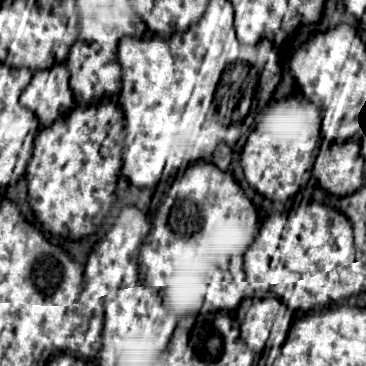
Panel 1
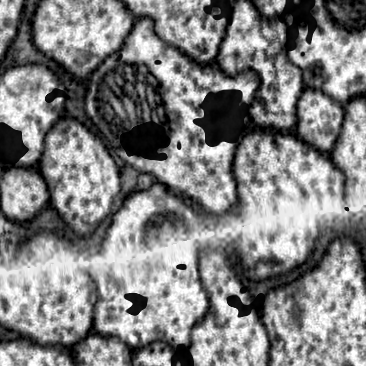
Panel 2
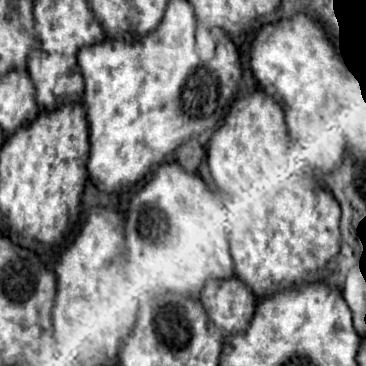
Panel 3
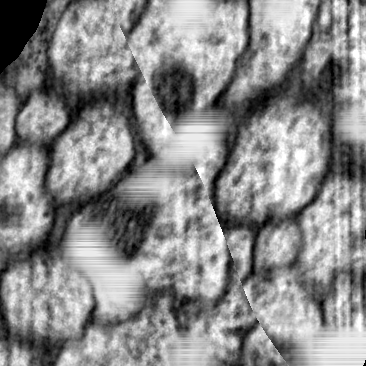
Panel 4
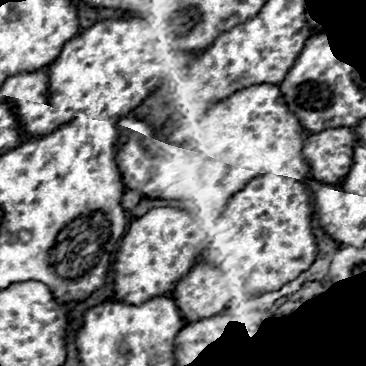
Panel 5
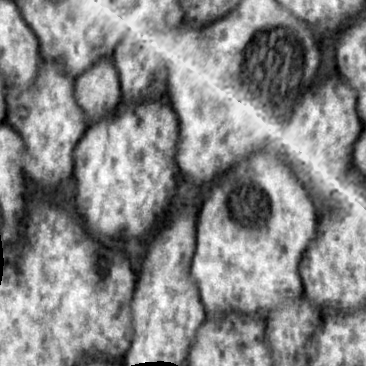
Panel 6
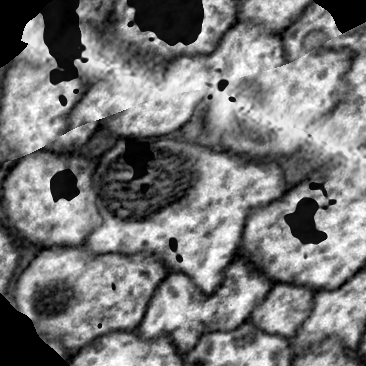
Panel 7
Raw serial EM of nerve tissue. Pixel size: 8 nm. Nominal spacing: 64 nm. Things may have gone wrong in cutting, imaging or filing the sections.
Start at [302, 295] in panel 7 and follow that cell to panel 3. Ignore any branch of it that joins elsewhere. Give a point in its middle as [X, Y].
[15, 103]

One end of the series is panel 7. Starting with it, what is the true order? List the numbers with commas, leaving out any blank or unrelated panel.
7, 2, 6, 4, 5, 1, 3

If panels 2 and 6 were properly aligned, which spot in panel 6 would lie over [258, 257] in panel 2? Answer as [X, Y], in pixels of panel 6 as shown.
[136, 233]

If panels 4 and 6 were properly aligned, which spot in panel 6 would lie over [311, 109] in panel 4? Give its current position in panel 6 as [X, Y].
[109, 224]

